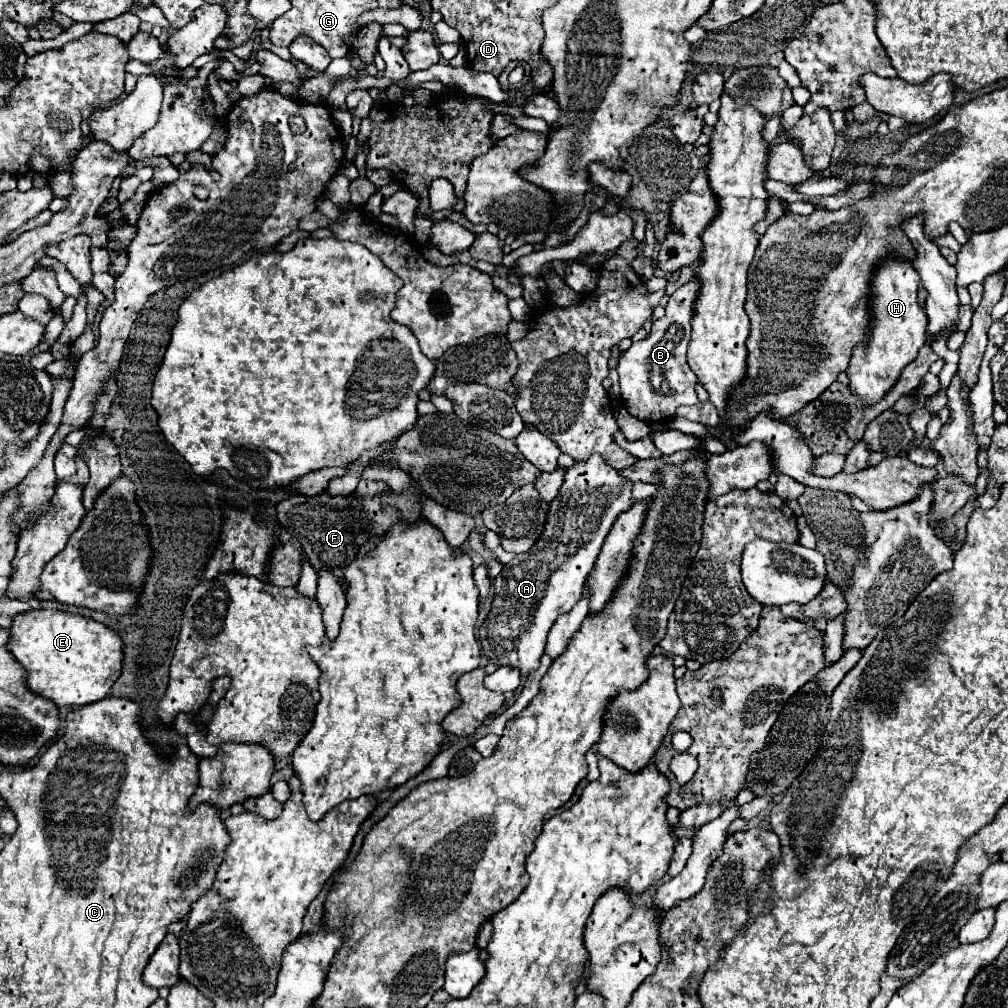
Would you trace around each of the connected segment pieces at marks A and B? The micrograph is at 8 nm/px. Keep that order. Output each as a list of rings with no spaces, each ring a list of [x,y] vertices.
[[[591,455],[585,461],[575,461],[571,467],[565,469],[565,481],[557,493],[557,497],[549,503],[547,523],[543,529],[543,537],[531,547],[527,553],[515,555],[507,565],[503,565],[501,573],[493,581],[493,603],[487,619],[479,627],[479,643],[497,667],[515,667],[523,677],[529,677],[533,671],[541,665],[541,655],[545,651],[545,637],[555,623],[555,619],[567,611],[581,599],[585,579],[589,571],[593,569],[595,557],[599,555],[599,549],[603,545],[603,539],[607,537],[611,525],[619,517],[619,513],[627,511],[635,499],[631,495],[633,481],[625,479],[621,471],[615,471],[613,467],[607,467],[605,459],[601,455]]]
[[[697,277],[675,291],[665,305],[665,317],[657,319],[651,333],[643,341],[635,341],[617,361],[615,369],[619,373],[621,399],[627,411],[641,421],[653,423],[659,421],[659,415],[673,417],[677,407],[697,403],[697,379],[687,365],[687,345],[691,339],[691,315],[695,315],[695,299],[699,297],[699,291],[701,281]]]

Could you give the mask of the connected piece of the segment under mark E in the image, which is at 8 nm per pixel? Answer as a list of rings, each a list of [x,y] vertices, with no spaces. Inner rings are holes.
[[[31,609],[15,615],[7,649],[17,659],[17,663],[25,669],[27,689],[57,703],[57,707],[83,707],[83,705],[101,701],[103,697],[107,697],[109,689],[113,687],[115,683],[113,677],[117,679],[121,673],[121,659],[123,659],[121,637],[109,627],[105,627],[103,623],[77,613],[69,613],[69,611]]]

